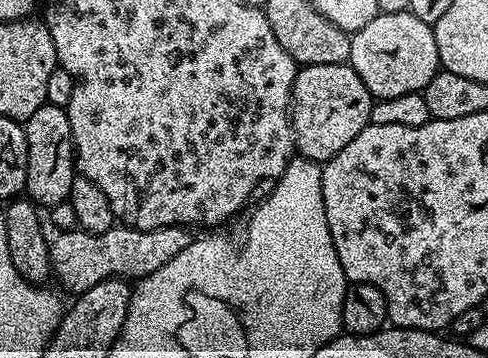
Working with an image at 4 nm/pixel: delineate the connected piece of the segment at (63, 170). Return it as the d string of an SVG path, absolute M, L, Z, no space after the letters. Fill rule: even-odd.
M45 104L23 123L23 127L28 145L27 197L40 208L51 208L59 202L67 202L72 182L78 177L76 146L72 142L67 109Z

